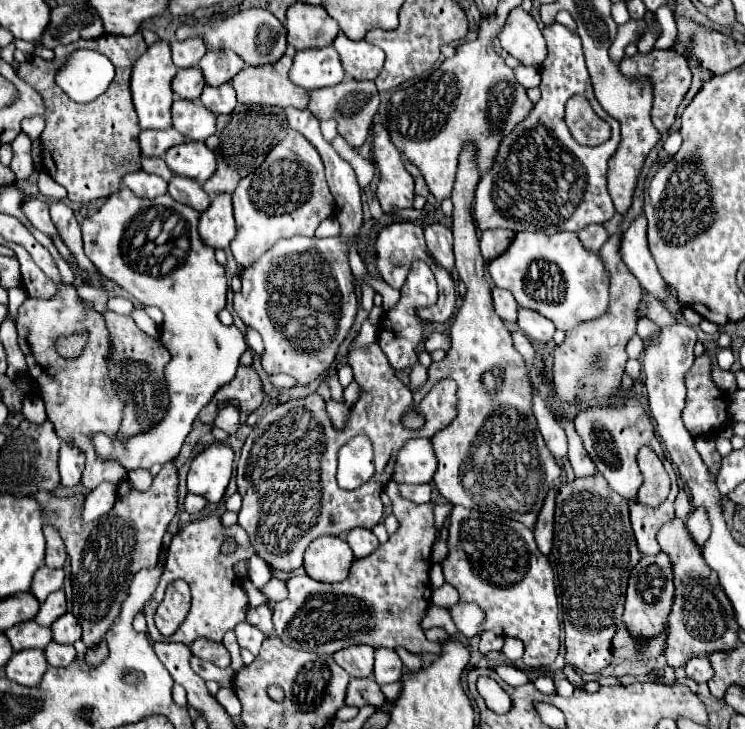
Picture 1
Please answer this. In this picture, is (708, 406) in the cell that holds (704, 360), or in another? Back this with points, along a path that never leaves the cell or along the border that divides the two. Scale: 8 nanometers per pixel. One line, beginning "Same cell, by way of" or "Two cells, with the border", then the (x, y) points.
Same cell, by way of (708, 384)

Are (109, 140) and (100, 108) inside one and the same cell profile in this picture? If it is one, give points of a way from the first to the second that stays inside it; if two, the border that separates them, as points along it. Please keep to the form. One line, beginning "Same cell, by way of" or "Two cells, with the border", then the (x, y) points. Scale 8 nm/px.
Same cell, by way of (108, 130), (100, 121)

